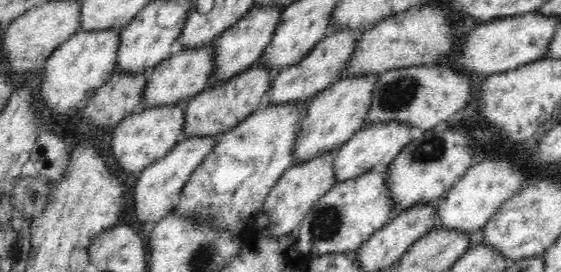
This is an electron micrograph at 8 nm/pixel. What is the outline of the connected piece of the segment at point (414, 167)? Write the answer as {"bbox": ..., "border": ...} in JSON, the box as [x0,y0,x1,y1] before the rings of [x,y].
{"bbox":[387,122,477,210],"border":[[[444,122],[432,130],[412,127],[410,142],[388,166],[387,187],[391,208],[400,206],[402,210],[408,210],[416,204],[434,203],[477,161],[473,146],[474,141],[463,129],[448,128]]]}

